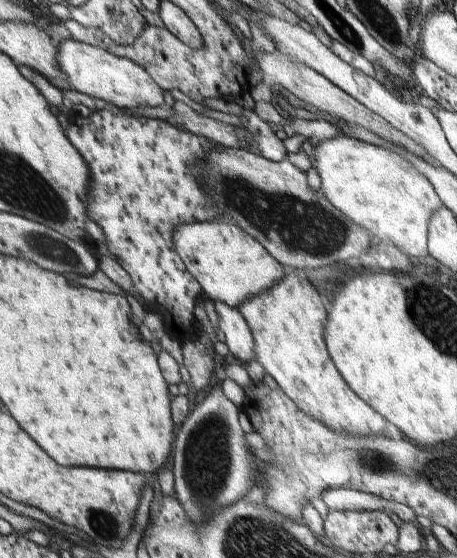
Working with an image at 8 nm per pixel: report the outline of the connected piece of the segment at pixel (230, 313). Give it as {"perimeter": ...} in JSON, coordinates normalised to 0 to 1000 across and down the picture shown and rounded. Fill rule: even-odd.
{"perimeter":[[[460,538],[468,548],[477,591],[490,602],[490,616],[499,631],[521,645],[521,649],[547,649],[551,642],[551,602],[543,595],[543,584],[516,559],[516,552],[486,545],[481,538]]]}

